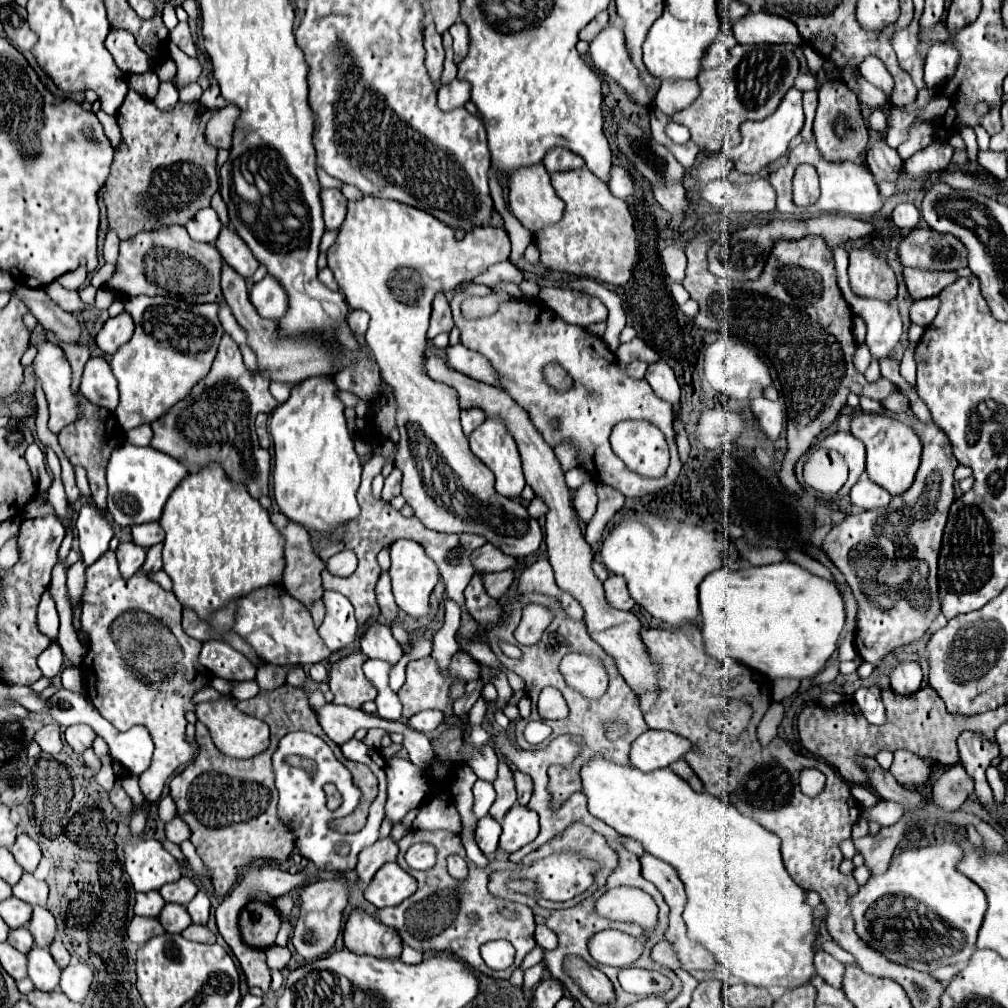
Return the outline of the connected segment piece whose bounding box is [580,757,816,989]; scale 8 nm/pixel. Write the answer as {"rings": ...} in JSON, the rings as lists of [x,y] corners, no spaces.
{"rings":[[[594,757],[588,765],[582,767],[580,771],[580,777],[582,777],[582,783],[584,783],[584,795],[588,797],[588,811],[602,819],[604,823],[608,823],[612,829],[616,829],[620,835],[626,835],[626,837],[632,837],[636,841],[642,843],[642,847],[666,861],[668,865],[672,865],[676,871],[678,871],[678,877],[680,881],[684,883],[684,889],[686,889],[686,895],[688,895],[688,901],[686,901],[686,907],[684,907],[684,921],[688,925],[688,937],[700,945],[704,945],[710,953],[714,953],[714,957],[734,975],[738,977],[742,983],[750,983],[750,985],[758,985],[758,987],[772,987],[772,985],[782,985],[786,989],[792,989],[792,987],[798,987],[798,985],[804,985],[810,981],[812,975],[816,975],[814,971],[814,917],[812,917],[812,909],[804,903],[806,899],[806,893],[802,891],[802,887],[798,887],[792,877],[788,875],[784,863],[782,863],[782,855],[780,855],[780,837],[776,837],[772,831],[766,831],[762,825],[758,825],[756,821],[750,821],[746,815],[738,813],[738,809],[732,805],[732,803],[724,803],[720,801],[718,797],[710,795],[710,793],[696,793],[690,789],[690,785],[686,781],[682,781],[674,771],[670,771],[668,767],[666,769],[658,769],[658,771],[652,771],[652,773],[642,773],[640,769],[634,769],[632,765],[630,767],[622,767],[622,765],[616,765],[604,757]]]}

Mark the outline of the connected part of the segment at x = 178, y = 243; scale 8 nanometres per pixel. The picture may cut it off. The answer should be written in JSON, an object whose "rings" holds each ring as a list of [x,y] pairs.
{"rings":[[[172,225],[154,233],[138,233],[136,237],[122,241],[116,273],[110,277],[106,287],[126,297],[172,293],[188,303],[222,303],[220,269],[222,257],[216,247],[196,243],[188,237],[184,227]]]}

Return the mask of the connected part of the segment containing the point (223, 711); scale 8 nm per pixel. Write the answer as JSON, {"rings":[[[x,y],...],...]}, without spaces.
{"rings":[[[218,699],[218,701],[210,701],[210,703],[198,703],[196,717],[198,717],[198,721],[202,721],[208,727],[210,737],[212,737],[214,745],[218,747],[218,751],[224,753],[224,755],[228,755],[228,757],[250,759],[250,757],[262,753],[264,749],[268,749],[268,745],[270,745],[268,725],[264,721],[258,721],[258,719],[242,713],[230,699]]]}

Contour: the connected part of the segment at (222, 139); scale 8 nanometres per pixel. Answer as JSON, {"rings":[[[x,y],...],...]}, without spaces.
{"rings":[[[226,105],[222,109],[216,109],[204,131],[206,141],[216,149],[230,149],[236,117],[238,117],[236,105]]]}

